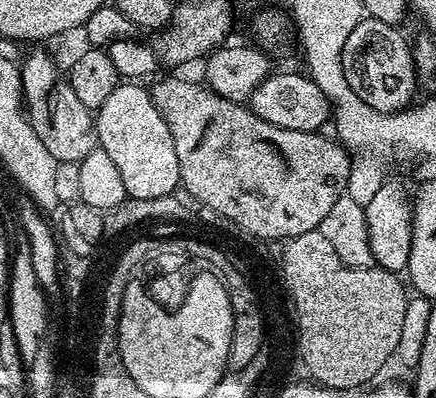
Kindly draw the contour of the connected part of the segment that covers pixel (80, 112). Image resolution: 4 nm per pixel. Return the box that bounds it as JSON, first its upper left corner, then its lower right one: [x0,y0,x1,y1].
[21,52,97,162]

